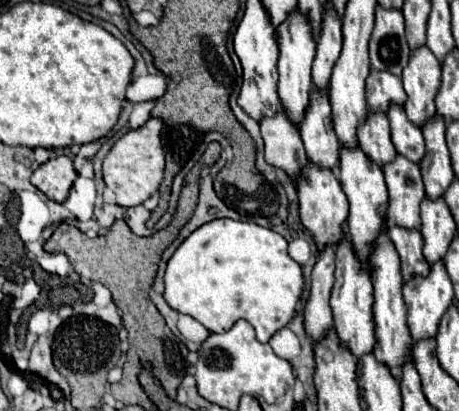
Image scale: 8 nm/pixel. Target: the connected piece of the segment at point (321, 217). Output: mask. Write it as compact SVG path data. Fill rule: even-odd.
M308 164L298 178L298 200L300 200L300 222L312 234L318 250L322 252L328 244L340 244L344 238L344 224L348 220L348 198L340 188L334 172Z

